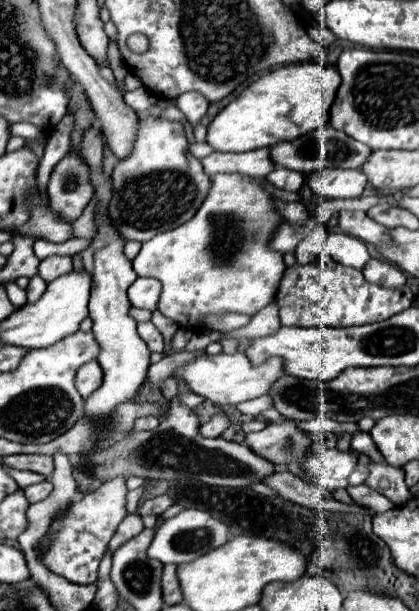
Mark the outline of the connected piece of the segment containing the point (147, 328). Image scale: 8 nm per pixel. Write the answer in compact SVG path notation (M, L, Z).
M139 322L137 330L139 330L139 336L147 342L147 346L149 346L151 352L163 352L163 336L153 326L153 322Z

